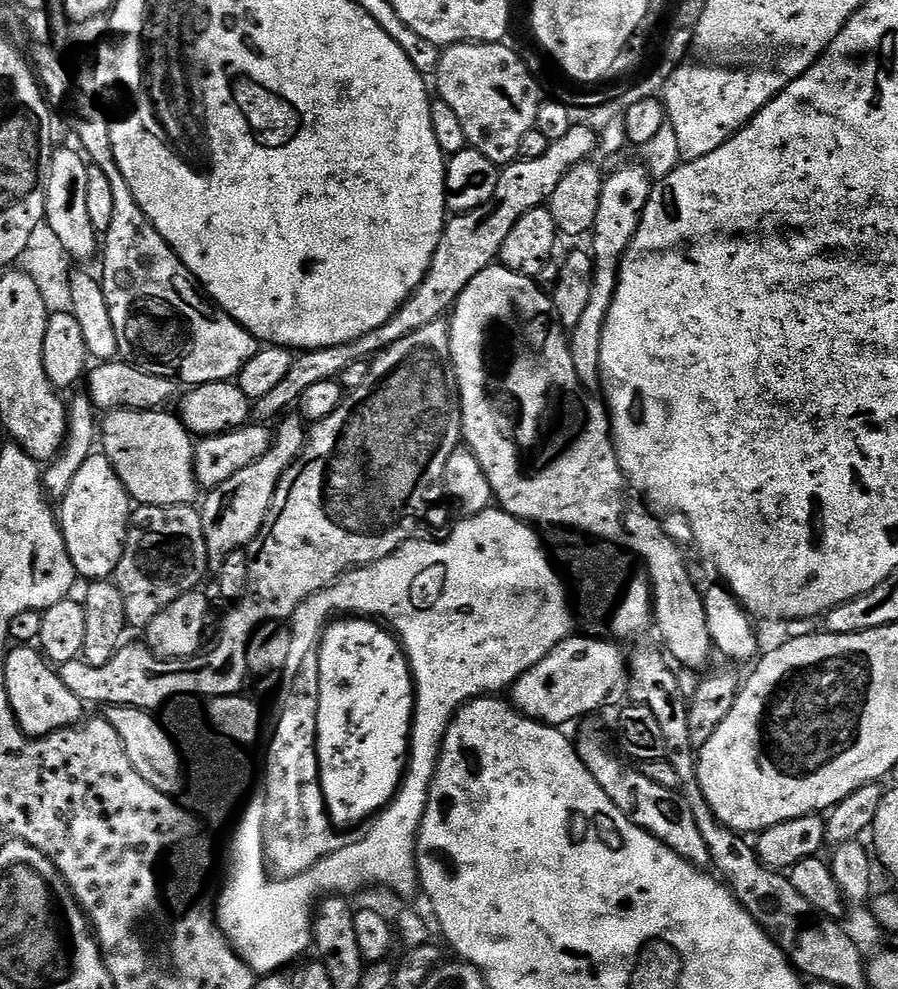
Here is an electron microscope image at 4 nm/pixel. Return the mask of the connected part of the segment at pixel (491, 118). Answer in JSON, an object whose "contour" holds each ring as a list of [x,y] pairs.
{"contour":[[[501,42],[498,44],[449,44],[440,53],[440,61],[434,73],[434,80],[436,80],[436,88],[439,99],[446,102],[446,106],[450,106],[450,110],[454,110],[454,114],[458,114],[458,118],[462,121],[462,130],[466,130],[466,138],[468,139],[469,148],[477,148],[482,154],[486,154],[486,158],[490,158],[490,162],[494,162],[497,166],[507,166],[517,159],[520,154],[520,143],[522,137],[536,126],[536,119],[538,118],[538,106],[542,99],[540,88],[536,85],[536,80],[532,77],[530,69],[524,65],[524,60],[512,48],[507,48],[507,43]]]}

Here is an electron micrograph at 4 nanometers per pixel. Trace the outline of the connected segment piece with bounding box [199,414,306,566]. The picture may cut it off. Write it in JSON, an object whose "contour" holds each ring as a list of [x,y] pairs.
{"contour":[[[296,414],[285,415],[275,425],[270,450],[266,450],[266,454],[262,454],[258,462],[246,466],[246,470],[238,470],[234,478],[226,478],[226,482],[205,495],[208,497],[204,500],[204,508],[199,509],[199,514],[202,518],[202,530],[206,534],[209,565],[219,566],[233,552],[247,549],[259,536],[268,517],[276,488],[289,466],[299,460],[305,443],[305,421]]]}

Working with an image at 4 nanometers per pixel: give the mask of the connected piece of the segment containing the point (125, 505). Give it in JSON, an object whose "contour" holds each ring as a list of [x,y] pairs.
{"contour":[[[94,454],[82,462],[82,470],[74,474],[74,482],[70,482],[70,490],[66,490],[61,504],[64,505],[58,508],[60,528],[77,575],[83,579],[85,576],[88,582],[109,579],[124,553],[134,501],[107,456]]]}

